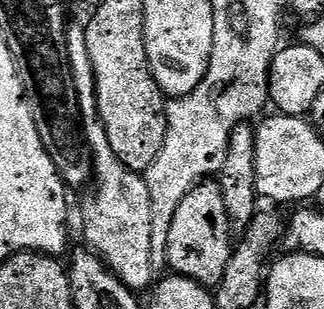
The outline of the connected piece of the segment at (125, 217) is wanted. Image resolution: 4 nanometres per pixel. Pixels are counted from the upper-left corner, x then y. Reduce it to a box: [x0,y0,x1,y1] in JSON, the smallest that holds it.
[65,27,153,293]

